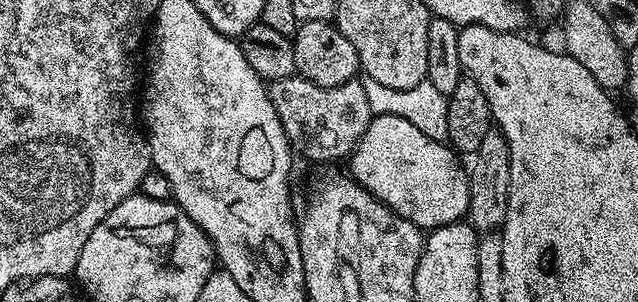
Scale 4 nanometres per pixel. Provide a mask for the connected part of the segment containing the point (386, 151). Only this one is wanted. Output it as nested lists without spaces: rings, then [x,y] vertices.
[[[375,114],[349,157],[349,175],[362,188],[368,188],[380,202],[388,204],[398,216],[413,222],[421,230],[430,230],[460,223],[470,210],[468,169],[459,165],[458,159],[460,157],[444,141],[425,138],[413,122],[405,122],[405,118],[393,114]]]

